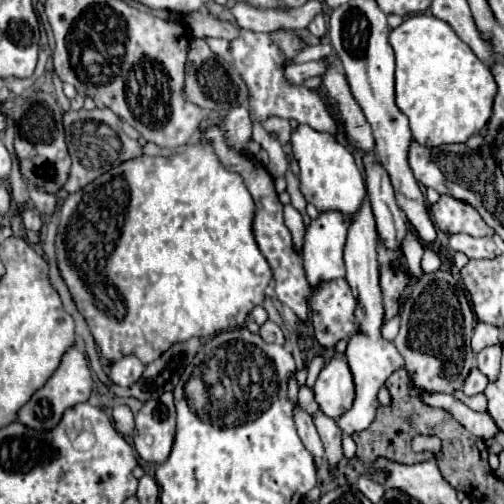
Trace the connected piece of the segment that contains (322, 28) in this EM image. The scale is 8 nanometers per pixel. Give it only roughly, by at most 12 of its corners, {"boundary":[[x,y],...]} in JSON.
{"boundary":[[318,14],[308,30],[322,38],[326,34],[326,18]]}

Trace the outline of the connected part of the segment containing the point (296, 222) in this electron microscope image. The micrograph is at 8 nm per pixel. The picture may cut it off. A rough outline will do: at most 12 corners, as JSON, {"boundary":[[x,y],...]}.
{"boundary":[[290,204],[284,206],[284,222],[292,232],[294,252],[304,242],[302,216]]}

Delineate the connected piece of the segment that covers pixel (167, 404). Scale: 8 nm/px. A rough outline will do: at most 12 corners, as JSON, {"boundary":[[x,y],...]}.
{"boundary":[[172,392],[148,400],[132,434],[144,462],[162,464],[172,450]]}

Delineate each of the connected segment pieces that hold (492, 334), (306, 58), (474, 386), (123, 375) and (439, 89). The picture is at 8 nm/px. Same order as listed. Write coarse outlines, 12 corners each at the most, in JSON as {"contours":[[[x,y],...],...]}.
{"contours":[[[478,322],[472,348],[480,352],[486,346],[500,344],[500,330]],[[330,44],[308,45],[292,63],[319,60],[329,55]],[[472,370],[466,378],[464,394],[474,396],[484,392],[488,380],[480,370]],[[136,356],[112,364],[110,380],[128,388],[144,372]],[[432,14],[390,32],[420,146],[486,126],[496,82]]]}

